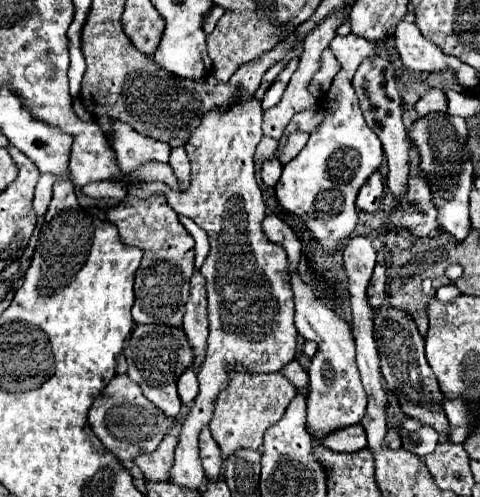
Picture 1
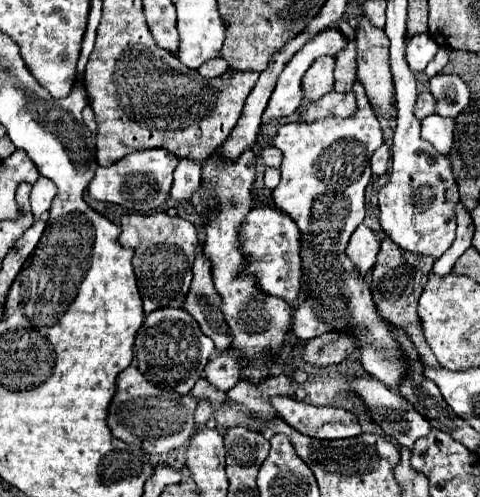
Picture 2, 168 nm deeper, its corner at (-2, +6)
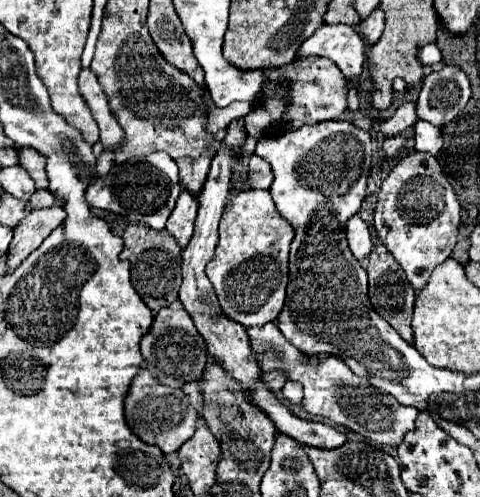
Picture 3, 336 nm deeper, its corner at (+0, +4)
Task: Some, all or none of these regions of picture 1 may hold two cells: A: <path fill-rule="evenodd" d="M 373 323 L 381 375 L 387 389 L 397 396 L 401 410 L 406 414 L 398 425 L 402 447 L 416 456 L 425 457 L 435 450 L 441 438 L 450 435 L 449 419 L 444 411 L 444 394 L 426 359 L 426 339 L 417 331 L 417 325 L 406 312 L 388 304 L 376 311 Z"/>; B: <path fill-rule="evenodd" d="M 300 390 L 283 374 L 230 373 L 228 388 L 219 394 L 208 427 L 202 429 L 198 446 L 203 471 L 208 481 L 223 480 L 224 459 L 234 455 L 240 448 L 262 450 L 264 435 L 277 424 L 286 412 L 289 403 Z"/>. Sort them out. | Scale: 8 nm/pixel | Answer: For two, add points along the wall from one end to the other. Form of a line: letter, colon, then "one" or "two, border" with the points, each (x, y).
A: two, border (406, 416), (409, 415), (430, 425), (441, 437)
B: two, border (208, 426), (208, 430), (224, 458)

